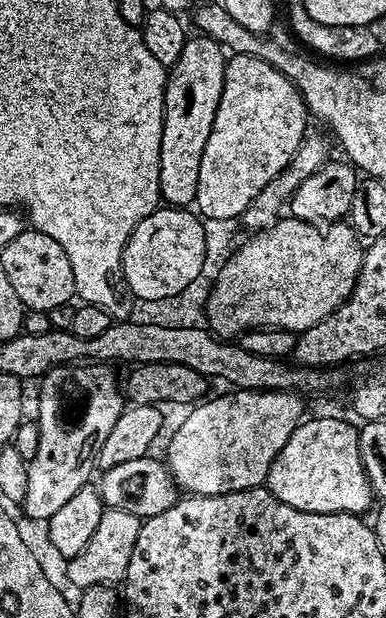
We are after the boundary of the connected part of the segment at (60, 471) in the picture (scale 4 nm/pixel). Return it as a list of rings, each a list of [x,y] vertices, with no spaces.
[[[94,363],[89,367],[75,367],[73,364],[57,365],[49,369],[40,379],[42,385],[38,389],[38,416],[36,422],[39,431],[39,442],[36,453],[28,462],[28,491],[20,502],[23,514],[32,519],[50,520],[76,491],[87,488],[90,476],[96,473],[96,462],[100,447],[104,447],[104,439],[120,419],[124,408],[124,393],[120,388],[120,377],[113,373],[106,363]]]

